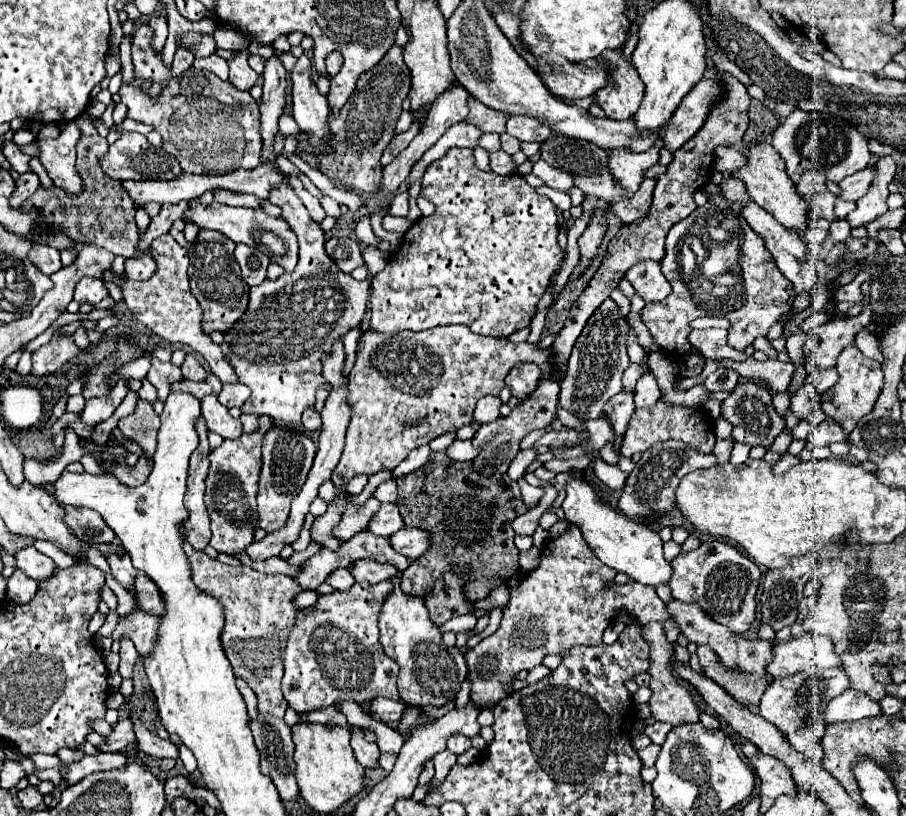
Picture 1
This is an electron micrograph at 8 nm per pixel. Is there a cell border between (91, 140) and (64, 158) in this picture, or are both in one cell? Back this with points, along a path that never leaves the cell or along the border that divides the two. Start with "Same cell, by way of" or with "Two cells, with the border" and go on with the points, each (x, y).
Two cells, with the border (81, 181), (81, 178), (78, 176), (75, 167), (75, 159), (77, 158), (76, 146), (78, 145), (78, 140), (81, 138), (81, 129), (74, 121)

